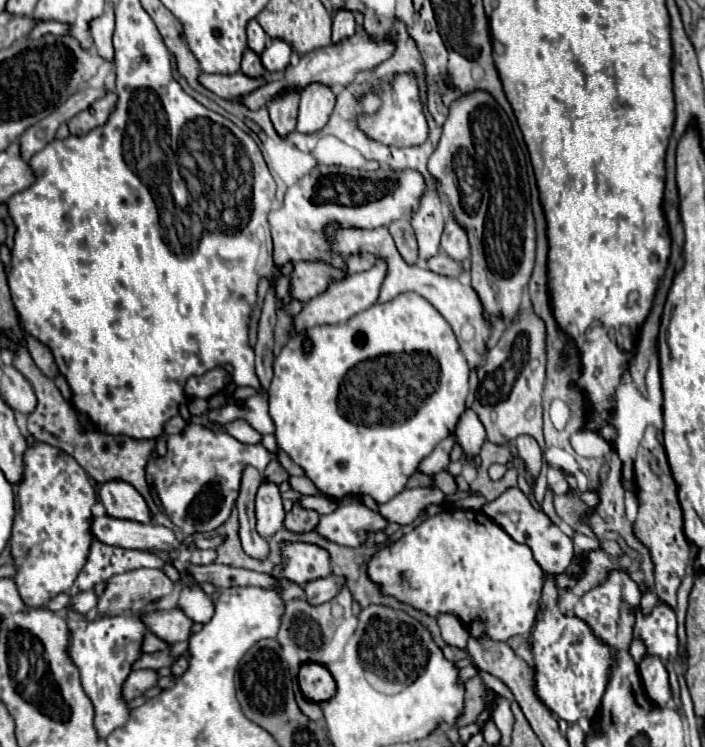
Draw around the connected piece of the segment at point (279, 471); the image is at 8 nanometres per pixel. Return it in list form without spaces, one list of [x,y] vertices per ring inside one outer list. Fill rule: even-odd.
[[[273,459],[273,461],[267,465],[267,469],[265,469],[265,473],[263,473],[263,479],[265,479],[265,481],[271,479],[273,483],[283,483],[283,481],[289,479],[289,473],[281,467],[279,459]]]

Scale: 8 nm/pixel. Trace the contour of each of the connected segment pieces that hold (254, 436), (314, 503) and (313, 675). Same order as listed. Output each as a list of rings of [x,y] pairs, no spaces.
[[[235,419],[235,421],[227,423],[227,425],[223,425],[223,429],[229,435],[233,435],[235,439],[243,441],[243,443],[259,443],[261,441],[261,435],[245,419]]]
[[[301,497],[299,499],[303,503],[303,507],[311,507],[315,511],[319,511],[321,515],[325,513],[333,513],[337,509],[337,503],[329,497]]]
[[[303,663],[299,671],[299,687],[303,695],[315,703],[331,699],[335,695],[335,681],[331,673],[319,663]]]

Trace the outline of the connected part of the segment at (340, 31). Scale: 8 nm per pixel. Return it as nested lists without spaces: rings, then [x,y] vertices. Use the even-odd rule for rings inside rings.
[[[339,9],[333,15],[333,39],[343,39],[343,35],[355,33],[355,17],[349,9]]]

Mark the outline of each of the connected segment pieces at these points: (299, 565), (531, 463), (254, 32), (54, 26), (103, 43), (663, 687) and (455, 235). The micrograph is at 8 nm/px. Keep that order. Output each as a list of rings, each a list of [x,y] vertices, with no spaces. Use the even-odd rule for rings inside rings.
[[[283,541],[279,545],[283,557],[283,577],[305,585],[307,581],[327,577],[331,573],[329,553],[313,543],[301,541]]]
[[[519,435],[517,437],[517,453],[519,457],[527,463],[527,471],[525,471],[525,479],[533,485],[533,481],[537,479],[541,465],[543,465],[543,455],[541,455],[541,447],[535,441],[535,437],[531,435]]]
[[[255,19],[247,23],[247,43],[249,43],[249,49],[253,49],[257,55],[261,55],[263,47],[267,45],[267,33]]]
[[[43,21],[39,23],[39,27],[35,27],[35,31],[31,33],[33,39],[37,39],[39,35],[45,35],[45,33],[53,33],[53,35],[65,35],[69,31],[69,25],[67,23],[59,23],[59,21]]]
[[[109,3],[109,9],[103,15],[91,19],[89,23],[89,33],[95,41],[95,49],[107,61],[113,59],[113,31],[115,31],[115,15],[113,15],[113,5]]]
[[[643,659],[639,663],[639,673],[641,673],[641,681],[645,687],[645,693],[649,695],[649,699],[659,705],[665,707],[671,703],[671,685],[669,685],[669,671],[663,663],[659,663],[659,659]]]
[[[449,217],[447,223],[445,223],[445,231],[443,231],[443,237],[441,237],[441,249],[449,257],[453,257],[455,261],[463,261],[463,259],[467,259],[471,255],[467,233],[455,221],[455,217]]]

